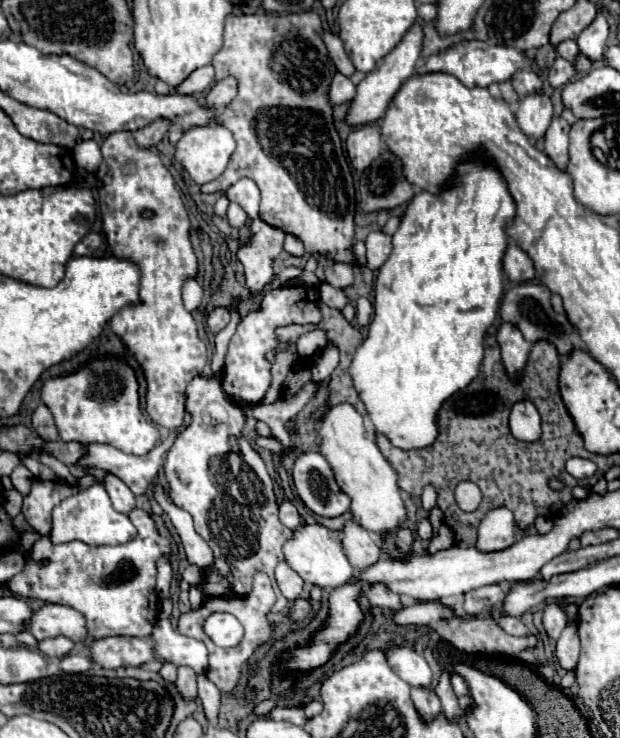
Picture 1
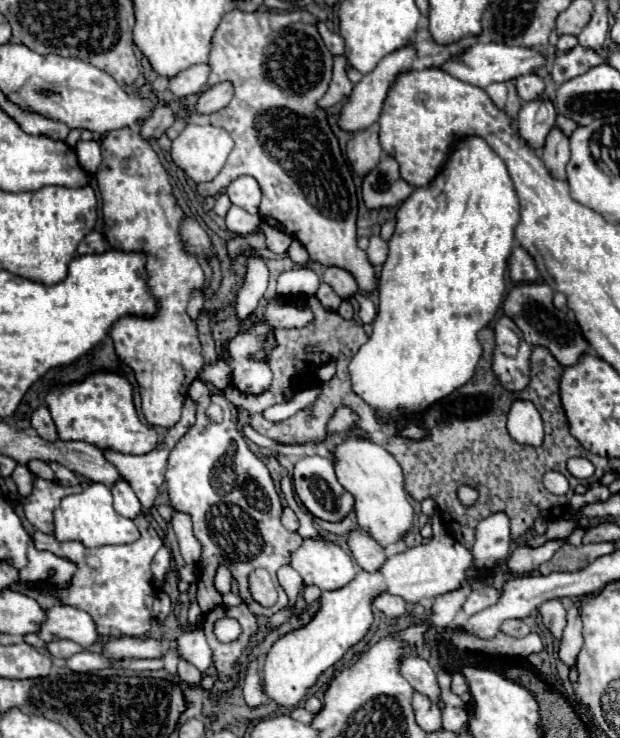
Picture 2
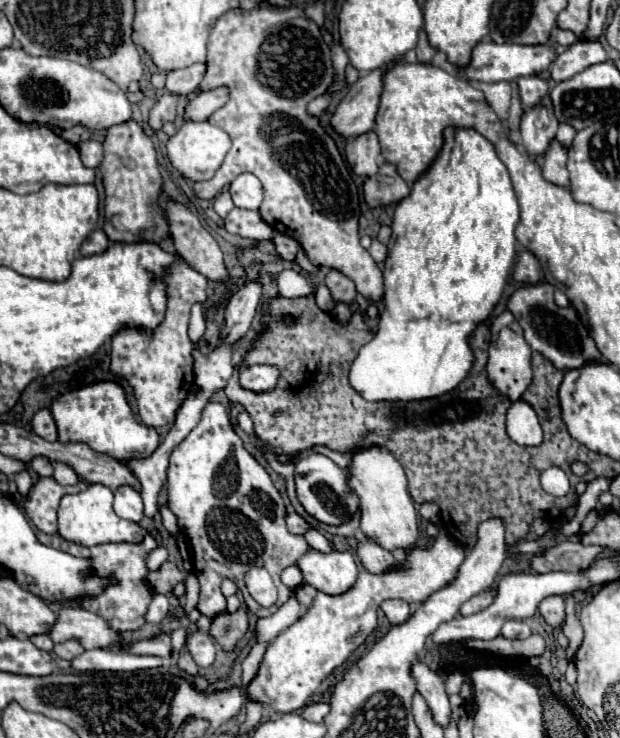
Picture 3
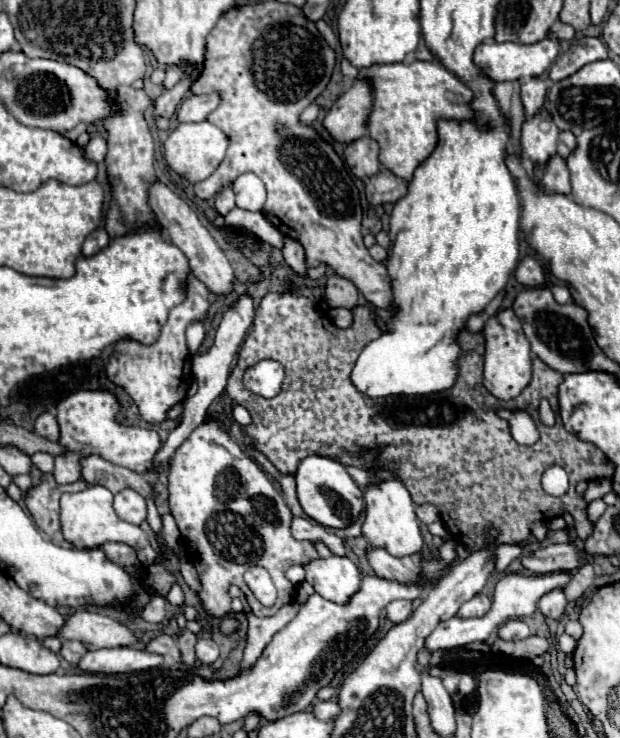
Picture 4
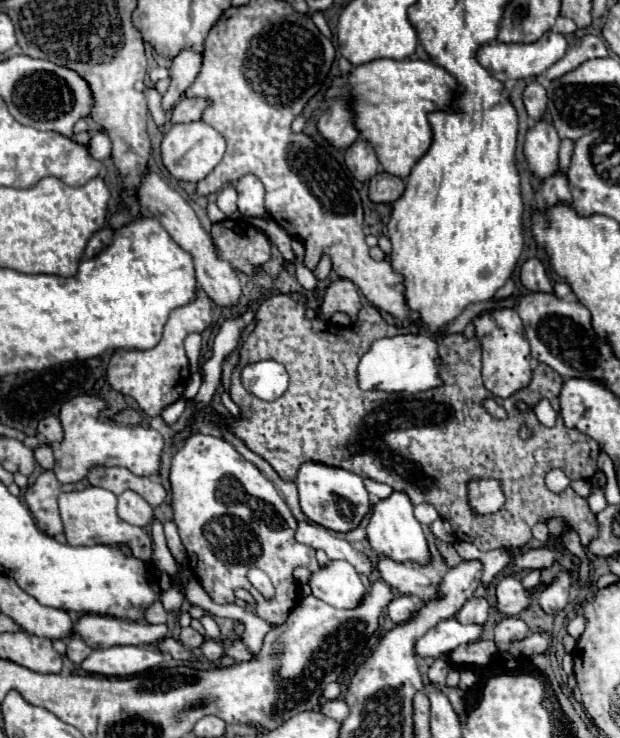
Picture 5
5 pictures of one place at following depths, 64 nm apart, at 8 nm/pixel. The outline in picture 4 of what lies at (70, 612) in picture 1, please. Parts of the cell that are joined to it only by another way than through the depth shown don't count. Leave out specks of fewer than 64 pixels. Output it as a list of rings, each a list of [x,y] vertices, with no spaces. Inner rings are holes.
[[[80,608],[70,614],[56,634],[60,640],[78,640],[86,650],[128,646],[134,642],[132,630],[100,610]]]

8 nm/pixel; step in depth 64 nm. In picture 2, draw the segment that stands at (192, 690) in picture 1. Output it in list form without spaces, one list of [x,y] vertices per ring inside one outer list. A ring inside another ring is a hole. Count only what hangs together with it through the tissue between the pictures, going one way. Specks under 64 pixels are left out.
[[[180,660],[180,662],[178,662],[178,678],[180,678],[180,682],[184,682],[186,686],[194,688],[194,686],[198,686],[202,674],[200,674],[196,668],[192,668],[192,664],[188,664],[186,660]]]

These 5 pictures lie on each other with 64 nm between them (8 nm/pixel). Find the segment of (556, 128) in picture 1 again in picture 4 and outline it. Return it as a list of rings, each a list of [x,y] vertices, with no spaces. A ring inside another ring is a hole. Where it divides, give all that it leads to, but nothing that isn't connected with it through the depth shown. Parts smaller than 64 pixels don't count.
[[[552,154],[542,176],[542,184],[548,192],[560,192],[570,194],[570,172],[566,166],[566,160],[560,154]]]

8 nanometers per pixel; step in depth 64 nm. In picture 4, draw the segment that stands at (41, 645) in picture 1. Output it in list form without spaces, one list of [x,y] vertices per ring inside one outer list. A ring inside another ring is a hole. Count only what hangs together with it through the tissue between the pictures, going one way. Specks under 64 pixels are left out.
[[[68,640],[68,642],[62,642],[62,648],[60,648],[60,656],[72,664],[76,664],[80,660],[80,656],[84,656],[86,648],[84,644],[76,642],[76,640]]]

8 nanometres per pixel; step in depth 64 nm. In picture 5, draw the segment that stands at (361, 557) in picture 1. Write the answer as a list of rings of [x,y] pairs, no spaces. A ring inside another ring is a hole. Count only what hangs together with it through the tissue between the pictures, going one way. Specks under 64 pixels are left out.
[[[380,556],[376,570],[386,584],[392,584],[392,588],[400,588],[400,592],[408,592],[408,596],[418,596],[422,600],[428,600],[428,596],[436,596],[436,588],[416,568],[394,562],[388,556]]]

